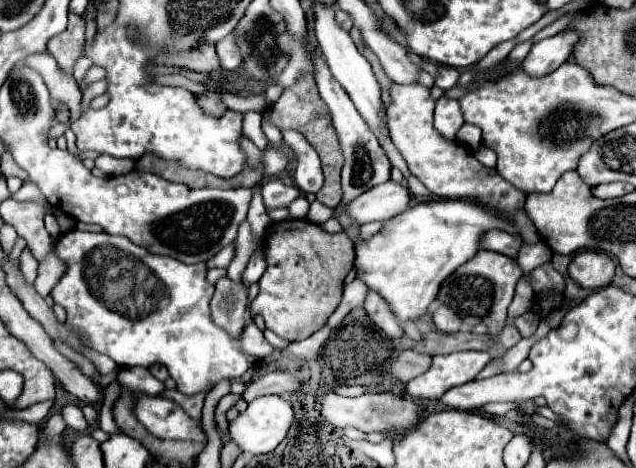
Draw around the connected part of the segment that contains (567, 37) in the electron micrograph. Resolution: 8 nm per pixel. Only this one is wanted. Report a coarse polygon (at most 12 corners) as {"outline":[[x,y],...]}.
{"outline":[[561,32],[537,42],[521,62],[525,74],[541,78],[561,66],[579,34]]}

